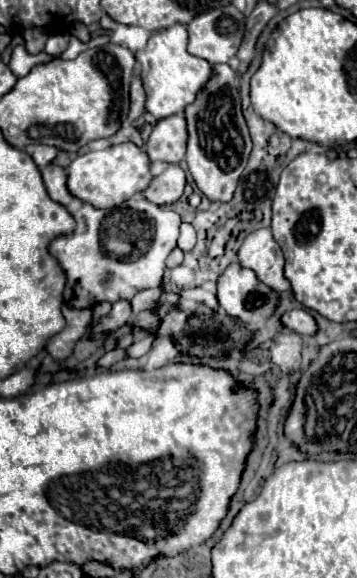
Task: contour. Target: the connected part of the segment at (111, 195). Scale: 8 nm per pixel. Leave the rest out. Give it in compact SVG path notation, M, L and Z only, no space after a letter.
M120 143L104 151L90 151L86 155L76 157L68 165L68 191L80 201L94 205L96 209L110 209L150 185L152 177L148 165L148 155L134 143Z

